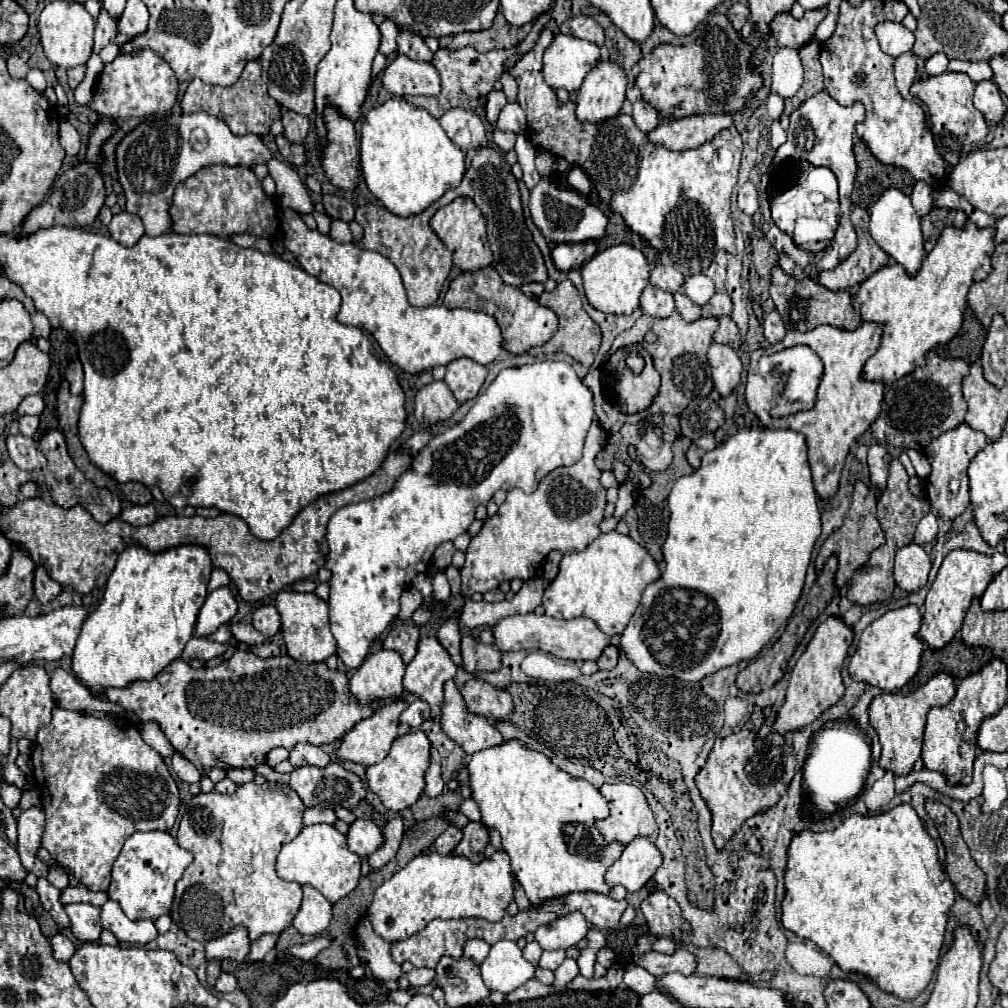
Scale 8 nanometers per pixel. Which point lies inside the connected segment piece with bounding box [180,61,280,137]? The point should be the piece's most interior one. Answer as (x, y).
(246, 106)

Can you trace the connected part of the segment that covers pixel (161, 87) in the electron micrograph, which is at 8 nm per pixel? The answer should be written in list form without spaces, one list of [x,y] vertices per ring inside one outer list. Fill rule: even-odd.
[[[142,49],[136,55],[118,55],[112,63],[104,67],[88,107],[100,115],[108,115],[114,119],[146,117],[170,111],[176,103],[176,97],[178,97],[178,81],[170,65],[158,55],[154,55],[154,51]]]

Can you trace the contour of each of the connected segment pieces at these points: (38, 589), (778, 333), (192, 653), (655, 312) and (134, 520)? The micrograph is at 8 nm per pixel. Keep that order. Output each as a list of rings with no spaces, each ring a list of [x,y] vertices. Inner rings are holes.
[[[42,567],[34,571],[34,593],[40,603],[50,603],[54,597],[60,595],[60,591],[62,587],[54,579],[50,579],[50,575]]]
[[[772,311],[772,313],[764,319],[762,327],[764,327],[764,337],[770,341],[770,345],[782,341],[784,335],[786,335],[786,327],[784,327],[784,321],[782,321],[782,317],[778,315],[778,311]]]
[[[192,637],[192,639],[186,643],[180,659],[184,659],[184,661],[192,661],[192,659],[210,661],[210,659],[214,659],[214,657],[218,657],[218,655],[224,655],[230,645],[236,645],[236,639],[232,639],[228,645],[222,645],[222,643],[208,641],[208,639],[204,639],[204,637]]]
[[[648,285],[640,295],[640,309],[650,317],[668,317],[674,313],[674,297],[672,293]]]
[[[150,503],[148,505],[132,505],[120,513],[120,519],[130,525],[136,525],[136,527],[150,525],[152,521],[156,521],[156,509]]]

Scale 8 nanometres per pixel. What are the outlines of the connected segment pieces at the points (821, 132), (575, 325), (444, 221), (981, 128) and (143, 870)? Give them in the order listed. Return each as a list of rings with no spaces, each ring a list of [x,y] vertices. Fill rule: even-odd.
[[[820,91],[818,95],[806,99],[792,115],[790,115],[790,127],[788,127],[788,139],[775,152],[772,165],[778,165],[784,159],[806,159],[812,165],[828,167],[840,185],[840,211],[838,211],[838,229],[834,235],[834,243],[830,243],[830,249],[822,259],[814,263],[816,269],[834,269],[840,261],[844,261],[854,249],[856,249],[856,231],[850,223],[850,195],[852,185],[856,177],[856,159],[854,159],[854,125],[864,121],[864,107],[862,103],[854,103],[852,107],[842,107],[826,91]]]
[[[562,281],[556,285],[556,289],[552,293],[542,293],[538,297],[538,303],[552,309],[560,323],[558,323],[558,331],[552,335],[552,339],[540,347],[534,347],[530,349],[528,353],[532,357],[540,357],[540,355],[550,355],[550,353],[556,353],[556,351],[562,351],[562,353],[568,353],[570,357],[574,357],[576,361],[580,361],[584,367],[590,367],[592,361],[594,361],[594,355],[600,347],[600,341],[602,341],[602,333],[598,331],[598,325],[588,317],[588,313],[584,311],[582,307],[582,301],[580,301],[580,295],[576,291],[576,287],[572,285],[572,281]]]
[[[458,197],[450,205],[440,207],[436,211],[436,215],[430,219],[430,227],[440,237],[440,241],[452,251],[452,259],[458,269],[478,271],[492,263],[492,251],[488,247],[488,239],[486,239],[486,219],[478,211],[478,207],[474,205],[472,199]]]
[[[942,73],[936,77],[920,79],[910,89],[910,93],[928,107],[936,151],[950,165],[956,165],[960,157],[966,157],[970,151],[980,149],[982,145],[990,143],[990,139],[994,137],[990,133],[990,125],[986,123],[984,115],[972,105],[974,87],[976,83],[966,73]]]
[[[166,831],[134,833],[126,839],[120,855],[114,861],[108,897],[120,903],[128,919],[156,921],[160,915],[166,915],[170,911],[174,899],[174,885],[182,877],[184,869],[192,863],[192,859],[192,853],[182,849],[176,839],[172,839],[172,835]]]

